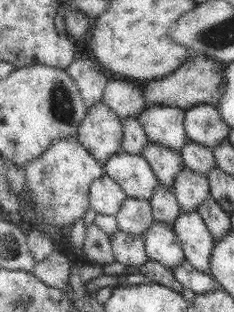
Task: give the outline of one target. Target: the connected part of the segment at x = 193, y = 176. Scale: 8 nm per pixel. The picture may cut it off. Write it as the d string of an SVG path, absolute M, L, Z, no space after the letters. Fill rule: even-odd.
M187 167L179 172L173 189L185 213L197 211L198 206L211 195L209 177Z

